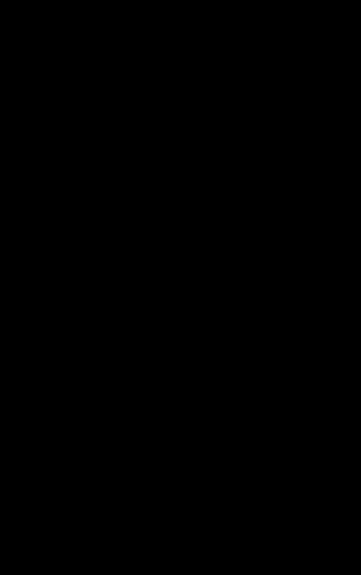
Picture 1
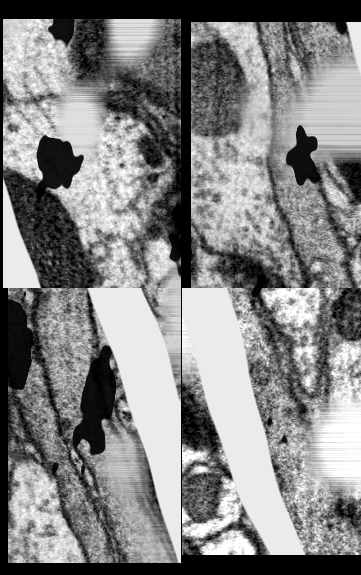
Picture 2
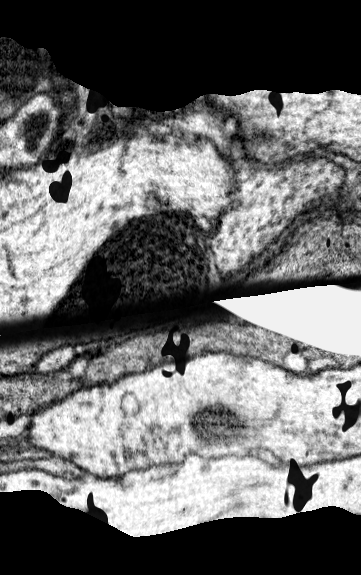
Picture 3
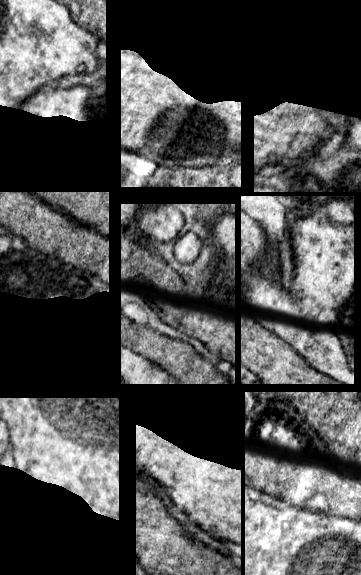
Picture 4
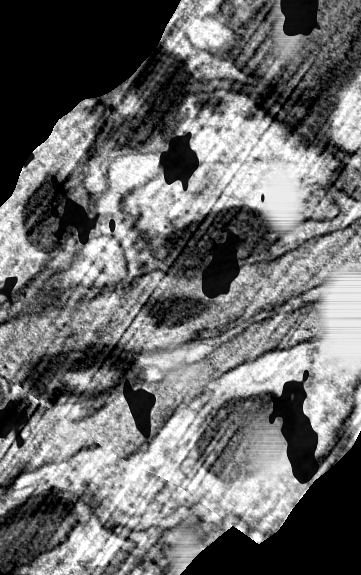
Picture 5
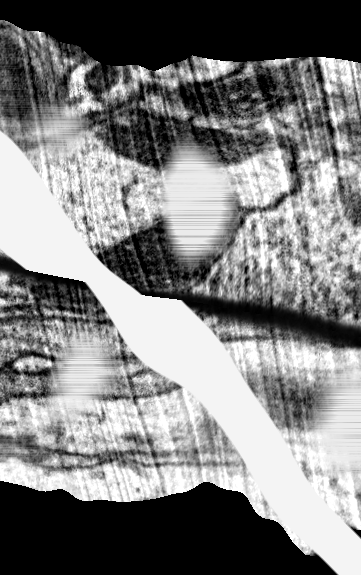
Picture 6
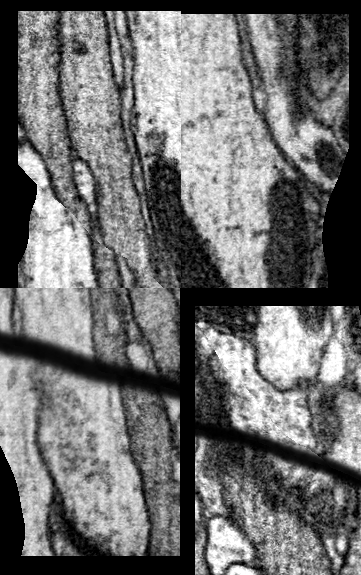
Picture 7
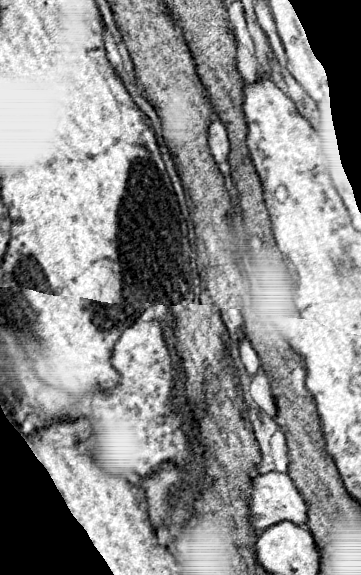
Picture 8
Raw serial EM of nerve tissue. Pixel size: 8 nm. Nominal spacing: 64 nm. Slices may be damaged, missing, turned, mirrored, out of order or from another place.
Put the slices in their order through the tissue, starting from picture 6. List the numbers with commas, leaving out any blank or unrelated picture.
6, 7, 8, 3, 2, 5, 4

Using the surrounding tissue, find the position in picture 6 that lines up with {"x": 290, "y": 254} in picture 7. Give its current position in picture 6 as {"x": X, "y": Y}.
{"x": 164, "y": 142}

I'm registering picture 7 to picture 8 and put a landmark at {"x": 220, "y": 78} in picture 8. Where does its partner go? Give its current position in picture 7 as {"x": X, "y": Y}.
{"x": 50, "y": 132}

